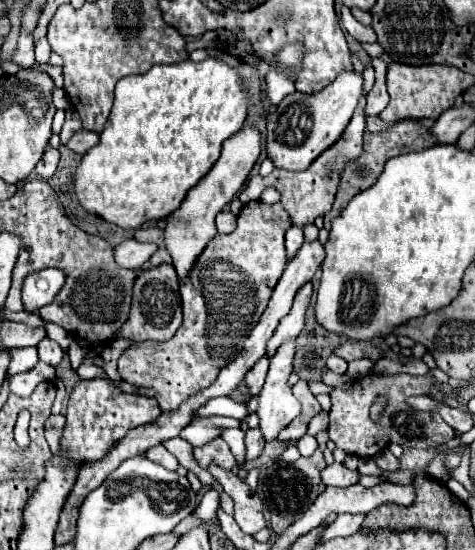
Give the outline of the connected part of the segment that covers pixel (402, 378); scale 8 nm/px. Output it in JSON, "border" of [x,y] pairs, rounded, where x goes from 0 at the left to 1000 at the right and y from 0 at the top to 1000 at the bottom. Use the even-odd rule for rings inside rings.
{"border":[[[773,680],[743,695],[739,709],[701,709],[697,713],[697,749],[693,749],[693,796],[731,825],[781,833],[806,822],[819,804],[836,804],[848,815],[903,815],[907,807],[933,807],[954,796],[954,778],[924,756],[907,749],[878,749],[857,738],[853,724],[874,716],[899,716],[899,695],[865,680]],[[798,724],[815,724],[815,738],[802,749],[802,760],[789,767],[777,756],[781,735]]]}

